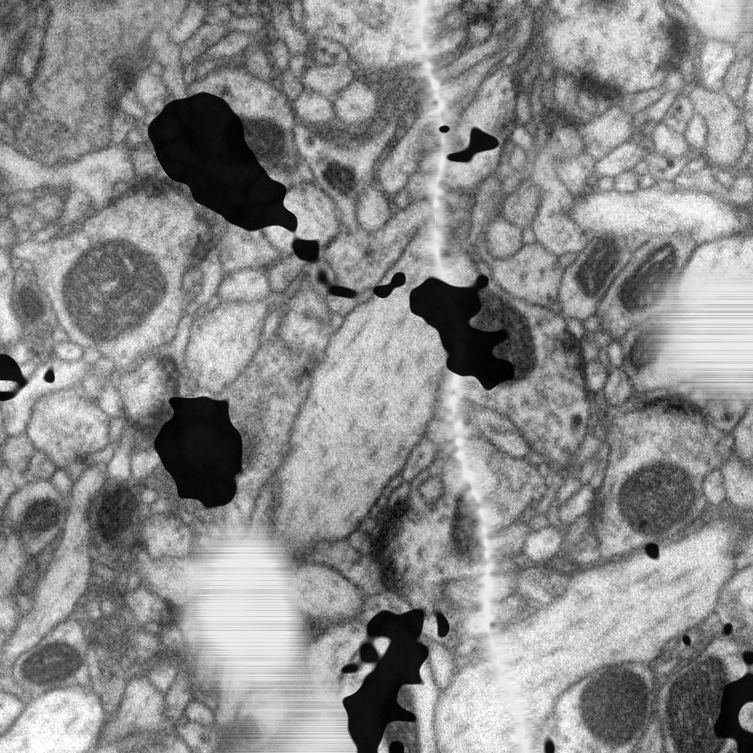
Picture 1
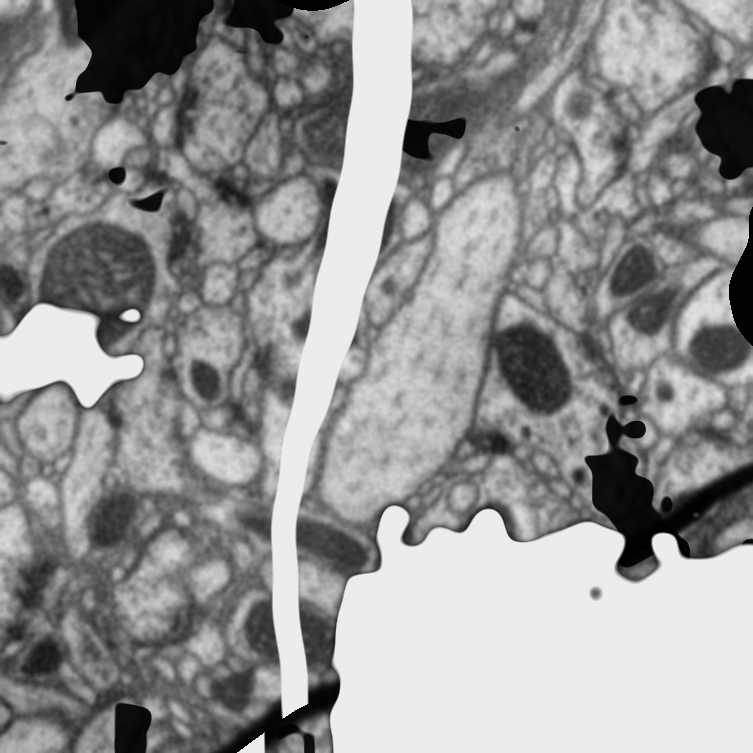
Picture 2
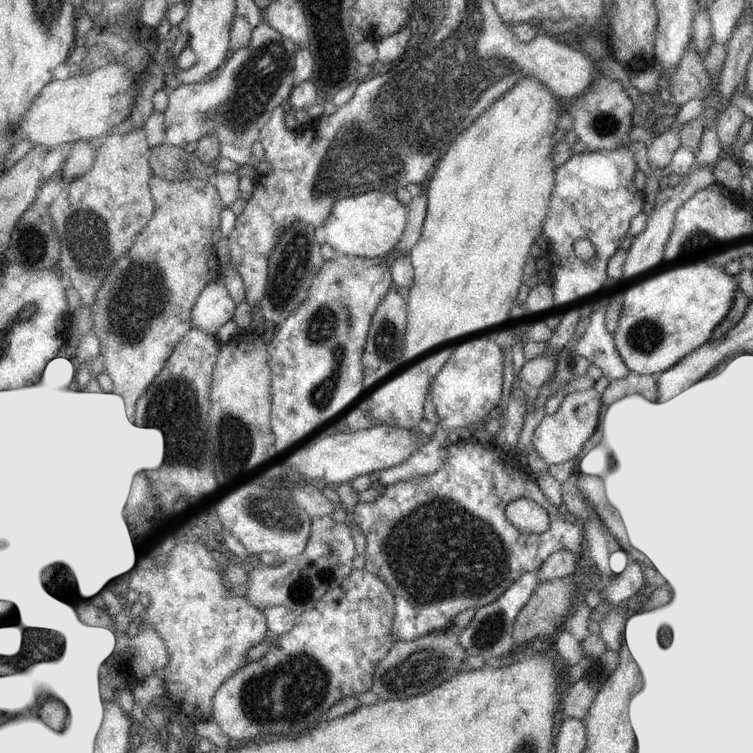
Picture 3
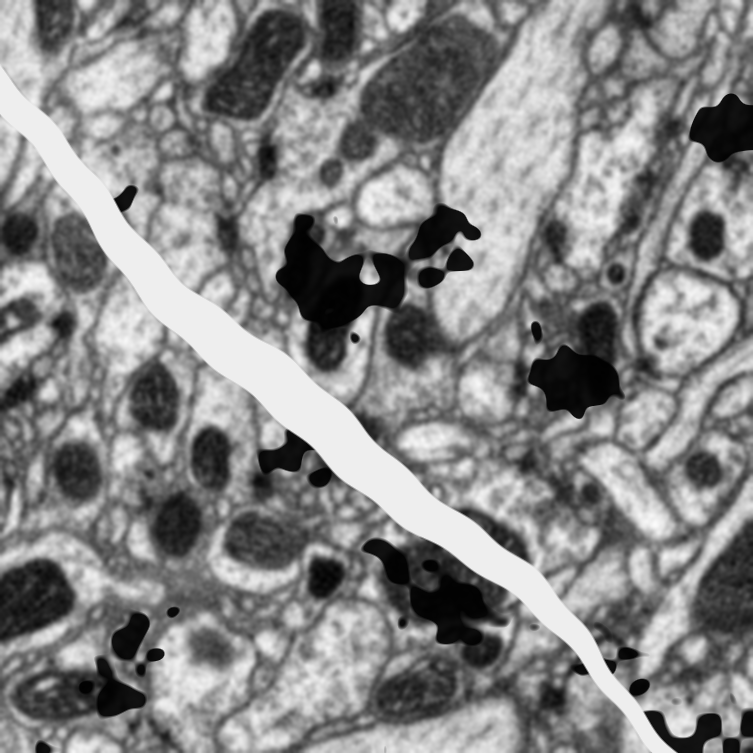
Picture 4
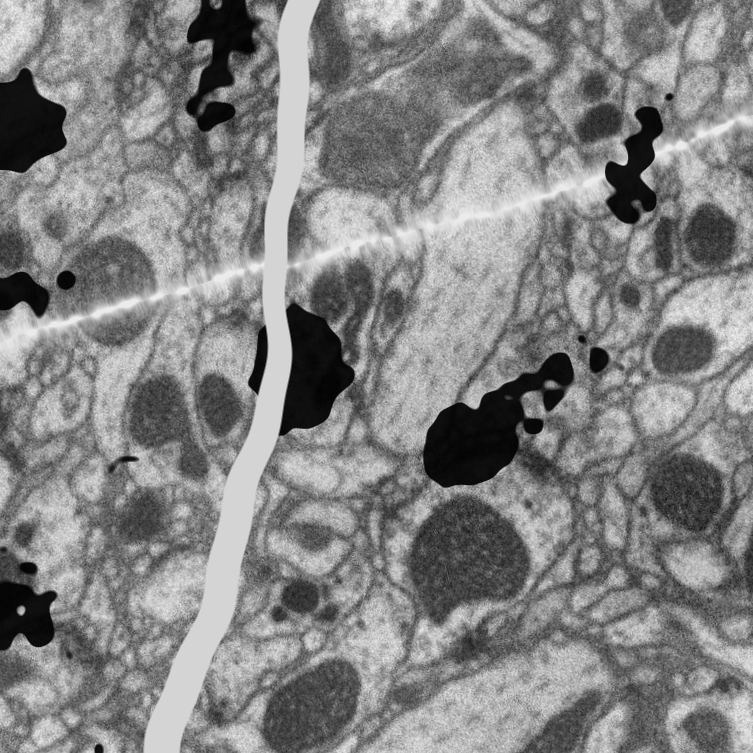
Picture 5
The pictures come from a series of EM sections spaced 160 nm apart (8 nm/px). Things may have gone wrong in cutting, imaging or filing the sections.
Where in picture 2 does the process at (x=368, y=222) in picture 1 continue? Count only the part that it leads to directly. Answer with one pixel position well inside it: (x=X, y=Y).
(x=416, y=220)

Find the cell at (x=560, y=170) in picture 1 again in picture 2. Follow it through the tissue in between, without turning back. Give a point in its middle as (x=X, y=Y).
(x=615, y=235)

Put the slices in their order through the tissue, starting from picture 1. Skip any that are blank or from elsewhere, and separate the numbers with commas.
1, 2, 5, 3, 4

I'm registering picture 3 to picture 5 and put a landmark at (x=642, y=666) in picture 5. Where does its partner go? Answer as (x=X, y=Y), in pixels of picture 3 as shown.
(x=615, y=661)

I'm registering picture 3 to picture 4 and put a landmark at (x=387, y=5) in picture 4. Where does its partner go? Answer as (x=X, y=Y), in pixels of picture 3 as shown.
(x=378, y=29)

